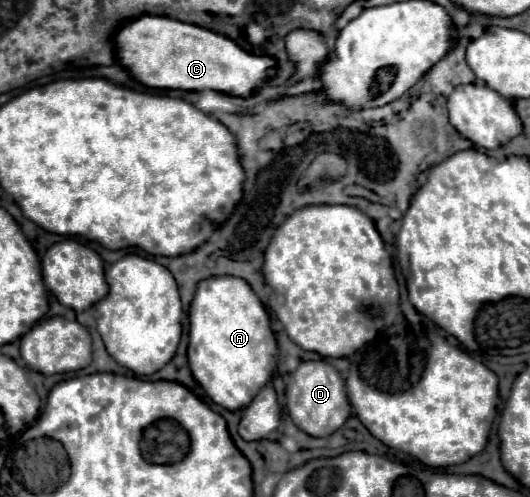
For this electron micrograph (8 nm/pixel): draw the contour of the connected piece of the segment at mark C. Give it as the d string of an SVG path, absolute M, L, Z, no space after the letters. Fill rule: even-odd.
M140 16L128 24L124 24L116 34L116 46L118 46L118 62L130 70L130 74L150 86L150 88L164 88L164 90L216 90L230 96L248 98L256 90L262 88L262 84L268 78L276 76L276 60L272 56L254 56L244 52L234 40L216 34L212 30L170 20L166 16Z

